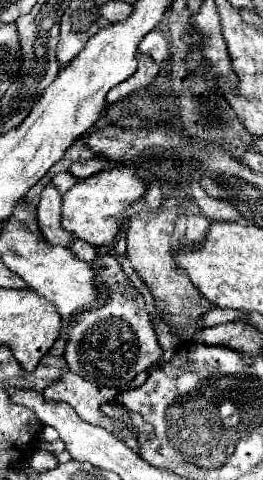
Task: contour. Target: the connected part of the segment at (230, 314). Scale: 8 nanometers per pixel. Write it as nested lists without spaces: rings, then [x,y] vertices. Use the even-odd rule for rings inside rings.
[[[214,308],[212,312],[208,312],[202,322],[198,324],[200,328],[206,326],[214,326],[214,324],[224,324],[224,322],[244,322],[244,314],[238,310],[222,310],[222,308]]]

